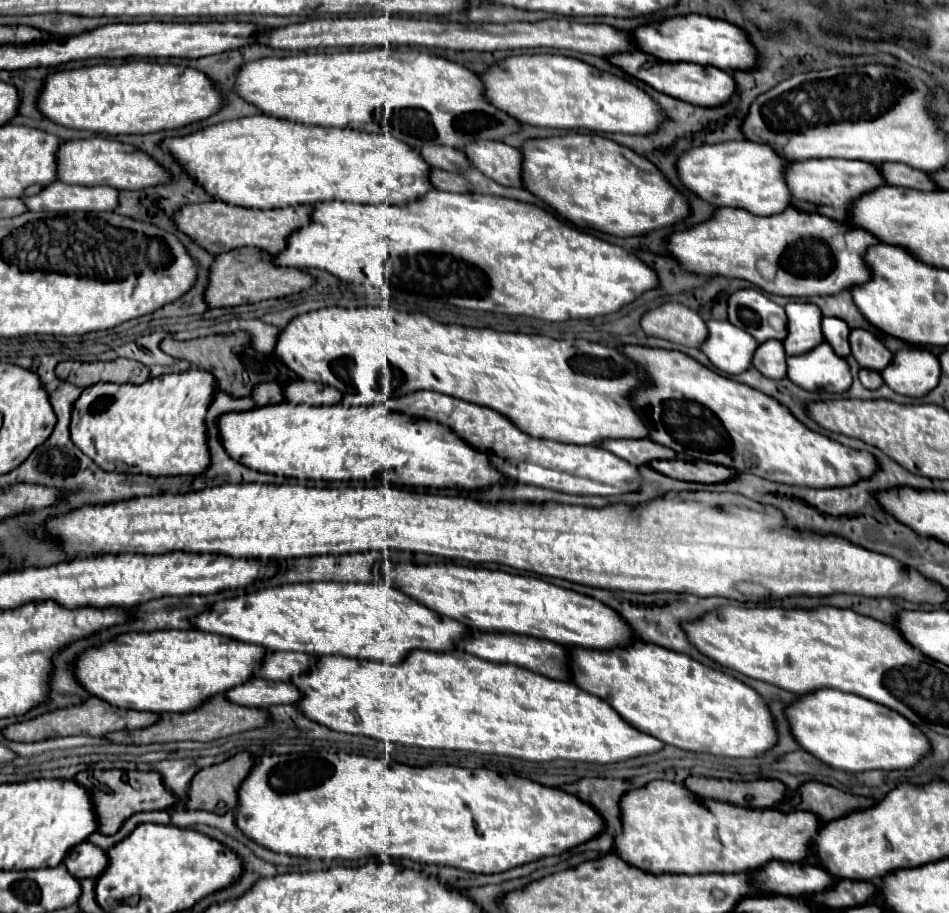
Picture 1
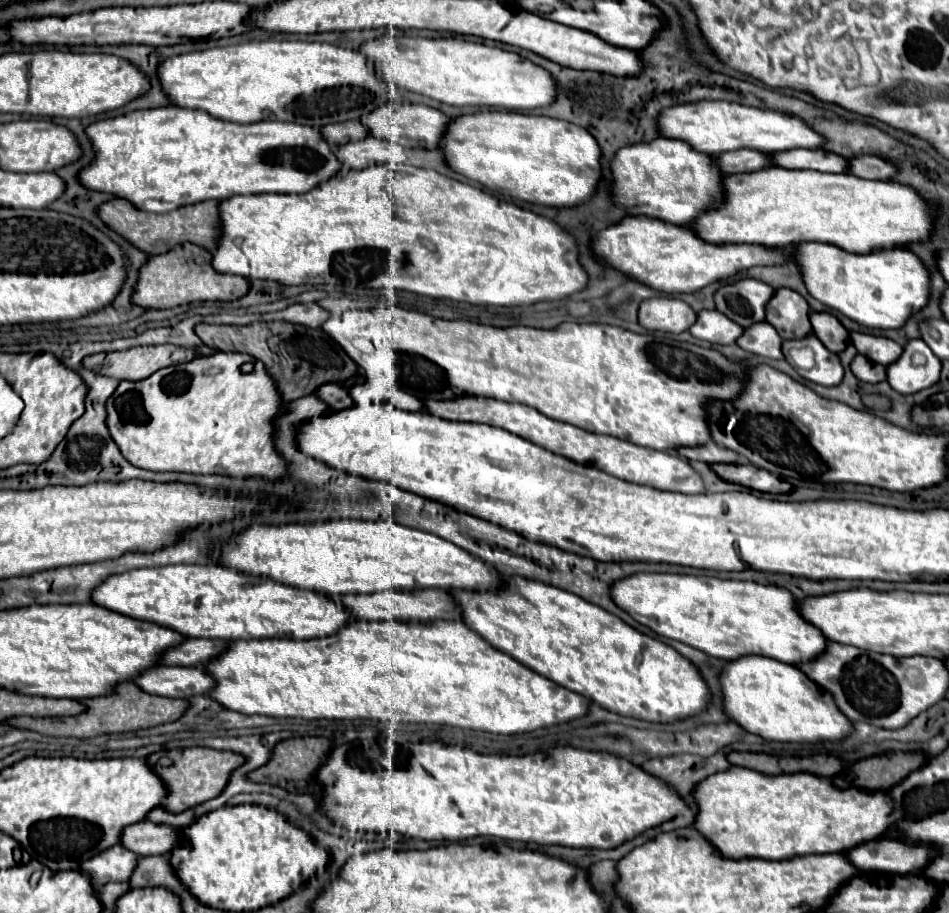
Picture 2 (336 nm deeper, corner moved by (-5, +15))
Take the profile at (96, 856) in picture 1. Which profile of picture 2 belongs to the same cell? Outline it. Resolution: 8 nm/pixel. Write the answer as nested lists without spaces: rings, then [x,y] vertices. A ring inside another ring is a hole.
[[[150,820],[138,822],[122,834],[122,846],[132,848],[138,856],[168,854],[180,842],[180,830],[168,824],[154,824]]]

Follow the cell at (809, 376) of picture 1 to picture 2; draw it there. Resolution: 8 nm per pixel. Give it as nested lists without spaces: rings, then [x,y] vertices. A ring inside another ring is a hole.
[[[808,334],[800,340],[786,340],[782,344],[782,350],[788,356],[790,348],[802,348],[802,346],[810,346],[814,350],[816,364],[812,370],[798,368],[798,374],[804,376],[806,380],[812,380],[812,382],[822,384],[822,386],[838,386],[842,382],[842,376],[844,376],[844,368],[840,364],[840,358],[834,352],[830,352],[814,334]]]

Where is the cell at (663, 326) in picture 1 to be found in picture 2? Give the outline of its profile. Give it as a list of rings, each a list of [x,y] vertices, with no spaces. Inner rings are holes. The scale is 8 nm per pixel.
[[[660,296],[642,302],[638,320],[646,330],[680,334],[696,322],[696,312],[678,298]]]

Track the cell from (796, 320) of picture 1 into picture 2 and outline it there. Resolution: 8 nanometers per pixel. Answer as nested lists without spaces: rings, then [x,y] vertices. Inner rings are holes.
[[[780,288],[774,292],[770,304],[766,306],[766,322],[776,328],[784,340],[794,340],[794,336],[808,336],[810,328],[810,308],[808,302],[790,288]]]

